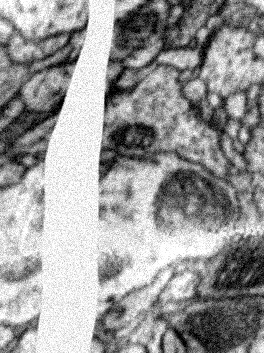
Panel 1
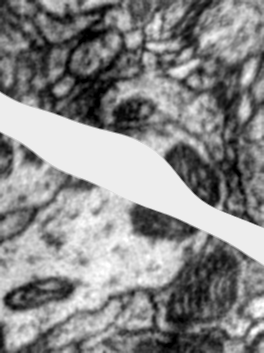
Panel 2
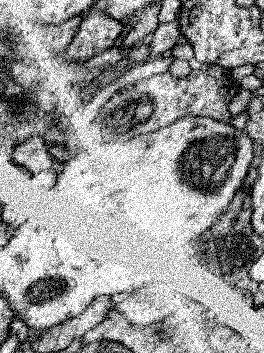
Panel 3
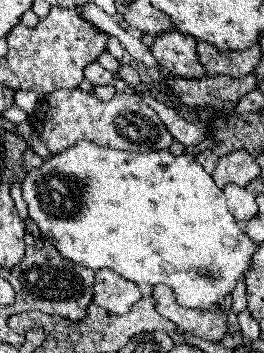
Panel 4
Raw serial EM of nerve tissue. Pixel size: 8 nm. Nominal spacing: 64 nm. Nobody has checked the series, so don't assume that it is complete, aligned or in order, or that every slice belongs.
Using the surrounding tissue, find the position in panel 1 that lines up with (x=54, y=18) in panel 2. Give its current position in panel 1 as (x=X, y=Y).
(x=20, y=41)

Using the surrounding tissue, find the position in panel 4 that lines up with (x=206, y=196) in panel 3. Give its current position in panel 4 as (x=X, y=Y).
(x=70, y=225)

